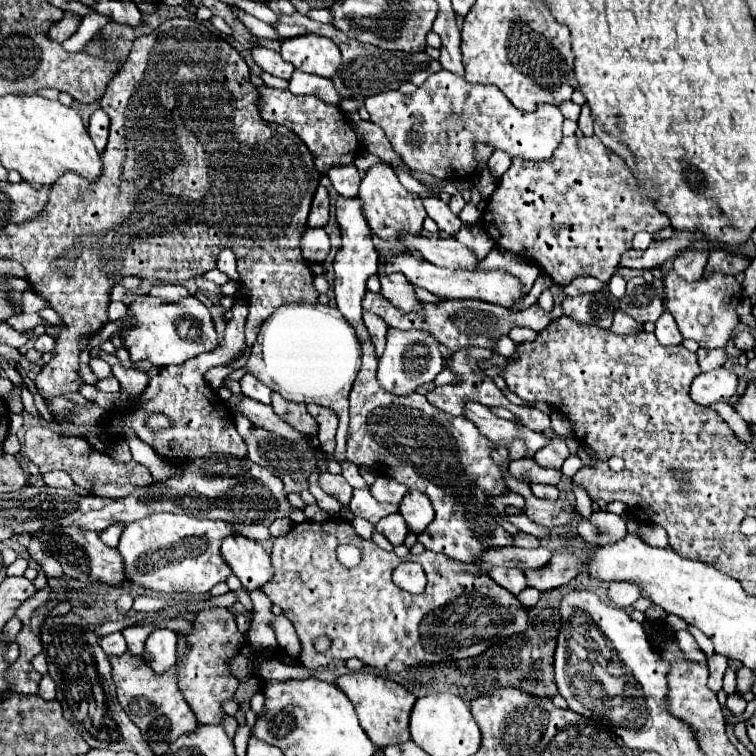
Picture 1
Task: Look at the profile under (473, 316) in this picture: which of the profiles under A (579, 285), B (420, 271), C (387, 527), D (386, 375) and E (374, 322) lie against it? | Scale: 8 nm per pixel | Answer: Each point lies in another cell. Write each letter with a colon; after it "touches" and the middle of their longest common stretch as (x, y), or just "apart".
A: apart
B: touches (477, 300)
C: apart
D: touches (418, 328)
E: touches (379, 315)

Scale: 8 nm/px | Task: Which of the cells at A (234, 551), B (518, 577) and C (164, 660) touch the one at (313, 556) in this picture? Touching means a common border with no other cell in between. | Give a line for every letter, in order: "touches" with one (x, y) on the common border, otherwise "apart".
A: touches (274, 572)
B: touches (500, 585)
C: apart

